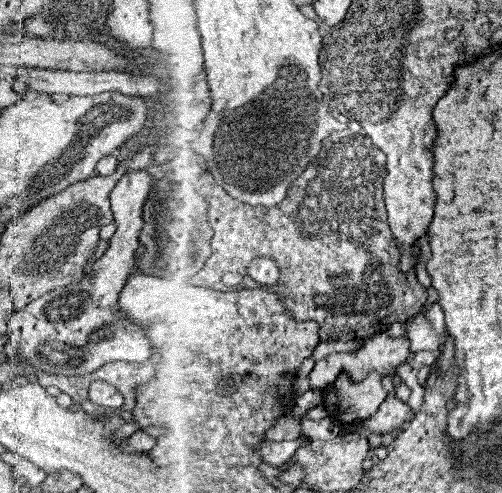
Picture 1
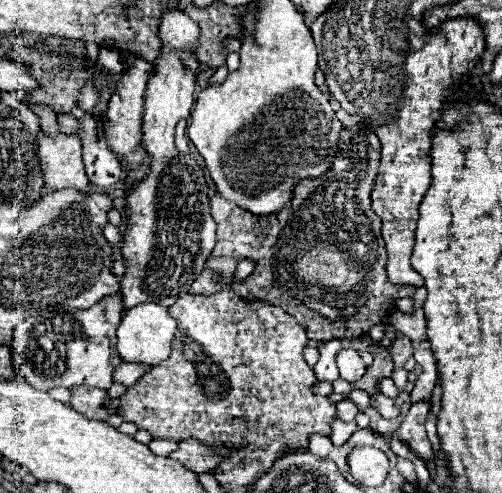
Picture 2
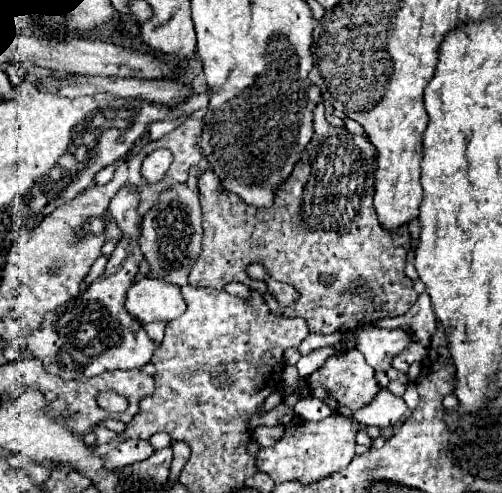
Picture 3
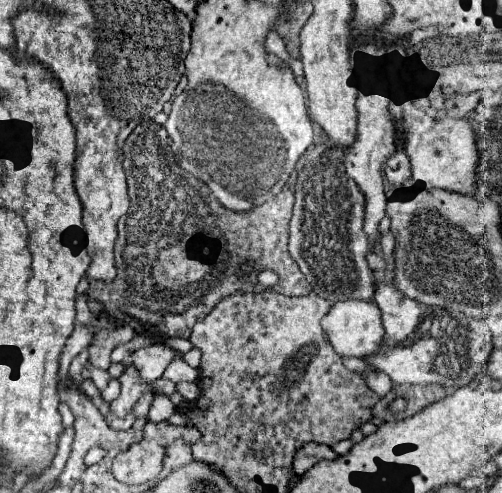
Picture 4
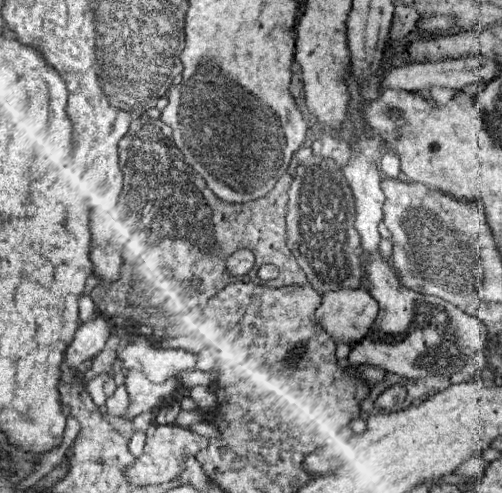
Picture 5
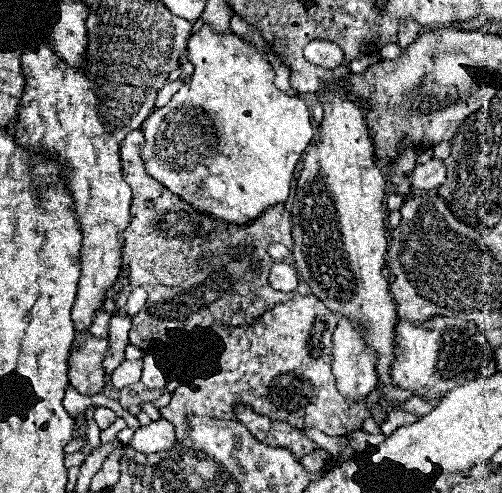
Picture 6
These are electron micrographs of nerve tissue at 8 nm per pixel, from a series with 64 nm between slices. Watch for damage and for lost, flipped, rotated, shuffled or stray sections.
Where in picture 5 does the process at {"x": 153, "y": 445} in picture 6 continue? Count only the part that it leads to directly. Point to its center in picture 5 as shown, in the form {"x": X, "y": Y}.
{"x": 167, "y": 416}

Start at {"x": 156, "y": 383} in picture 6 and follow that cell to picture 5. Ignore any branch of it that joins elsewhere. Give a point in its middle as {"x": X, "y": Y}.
{"x": 158, "y": 364}

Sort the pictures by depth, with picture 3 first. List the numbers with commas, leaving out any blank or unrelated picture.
3, 1, 5, 4, 2, 6

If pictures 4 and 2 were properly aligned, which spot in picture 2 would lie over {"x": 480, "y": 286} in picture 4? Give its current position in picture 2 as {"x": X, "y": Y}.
{"x": 21, "y": 286}

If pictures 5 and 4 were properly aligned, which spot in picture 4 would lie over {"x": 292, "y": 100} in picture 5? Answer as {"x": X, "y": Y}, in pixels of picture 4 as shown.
{"x": 297, "y": 106}

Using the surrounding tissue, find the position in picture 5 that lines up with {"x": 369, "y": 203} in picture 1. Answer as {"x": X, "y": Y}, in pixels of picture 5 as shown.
{"x": 135, "y": 198}

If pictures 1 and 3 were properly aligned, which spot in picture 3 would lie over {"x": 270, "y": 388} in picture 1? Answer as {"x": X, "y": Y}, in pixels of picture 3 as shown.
{"x": 265, "y": 377}

